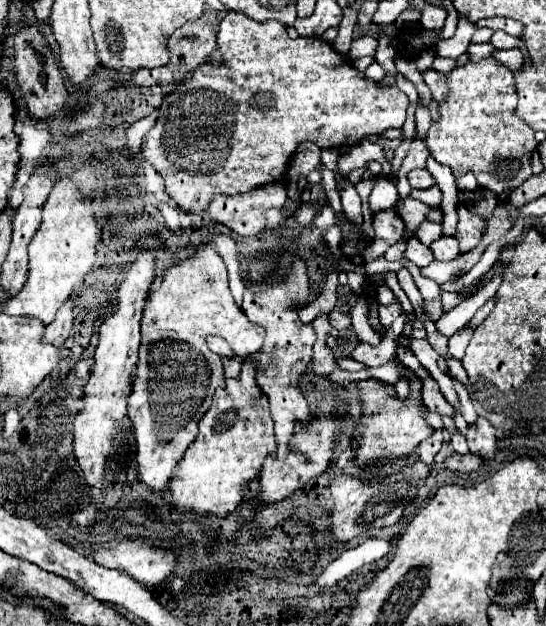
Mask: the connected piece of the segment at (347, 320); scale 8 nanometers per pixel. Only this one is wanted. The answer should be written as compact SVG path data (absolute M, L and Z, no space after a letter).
M331 311L331 313L329 313L329 323L331 323L331 327L335 327L337 331L347 329L347 327L351 327L351 315L343 315L341 311Z

